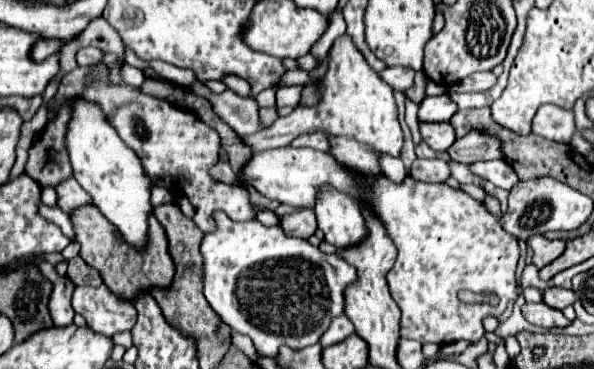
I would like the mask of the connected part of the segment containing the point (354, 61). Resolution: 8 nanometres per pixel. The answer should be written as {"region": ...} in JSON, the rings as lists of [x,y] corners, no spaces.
{"region":[[[343,33],[335,39],[329,51],[329,69],[319,79],[313,81],[307,71],[298,69],[287,70],[281,77],[280,82],[273,87],[277,91],[282,86],[305,85],[301,83],[315,83],[317,93],[321,99],[307,107],[297,105],[291,115],[277,119],[271,127],[251,135],[243,137],[247,145],[253,147],[253,151],[265,151],[273,147],[285,147],[295,137],[303,135],[303,129],[307,133],[311,131],[323,131],[327,133],[331,145],[331,155],[337,157],[337,161],[357,173],[379,173],[377,153],[389,153],[399,157],[399,151],[403,147],[403,133],[397,121],[397,105],[393,99],[393,89],[381,81],[381,77],[369,67],[363,53],[353,45],[353,39]]]}

